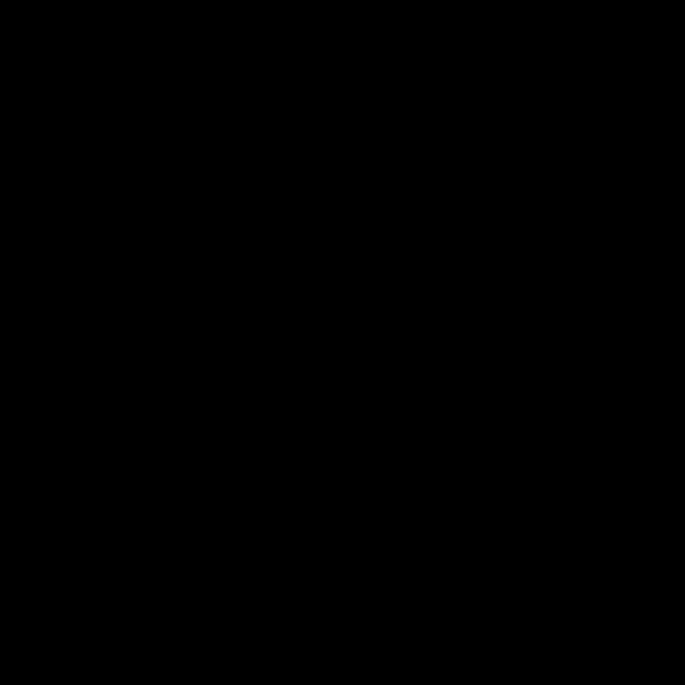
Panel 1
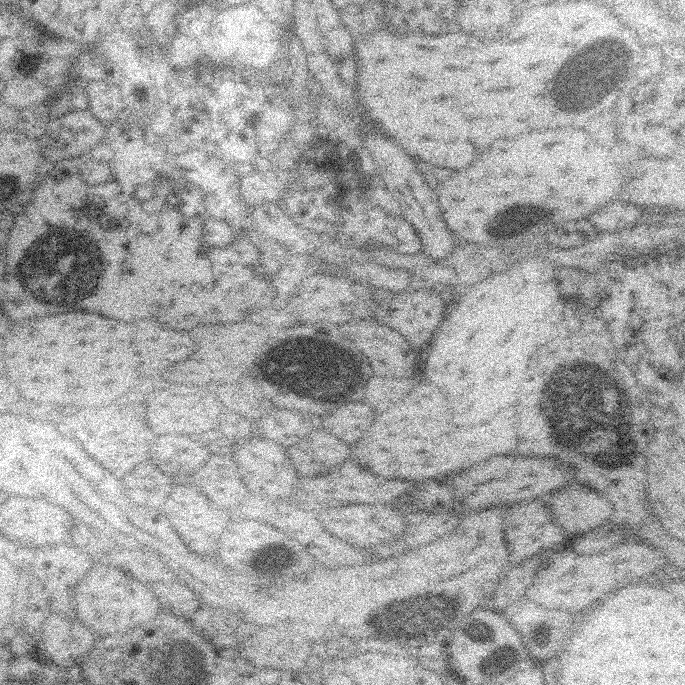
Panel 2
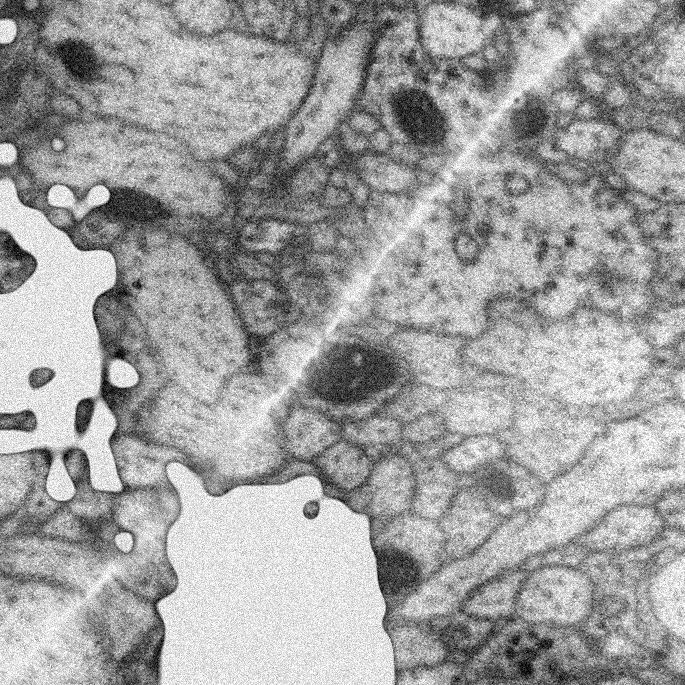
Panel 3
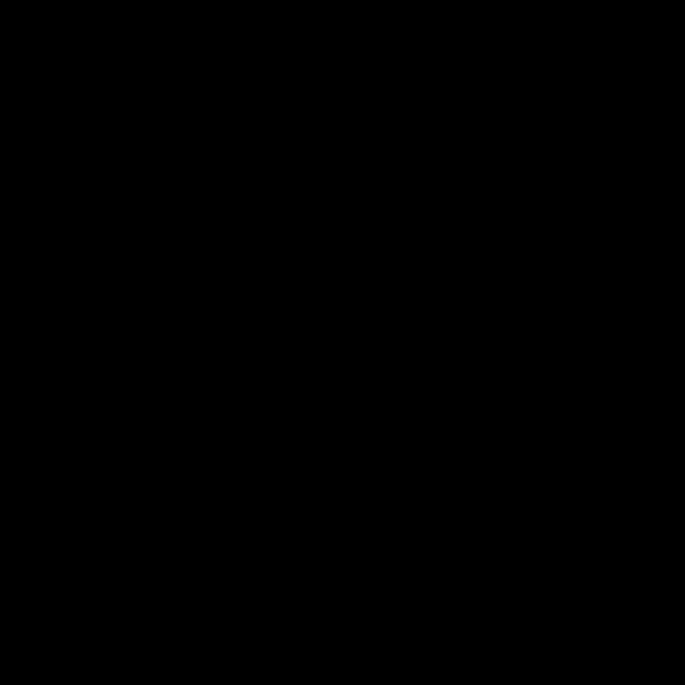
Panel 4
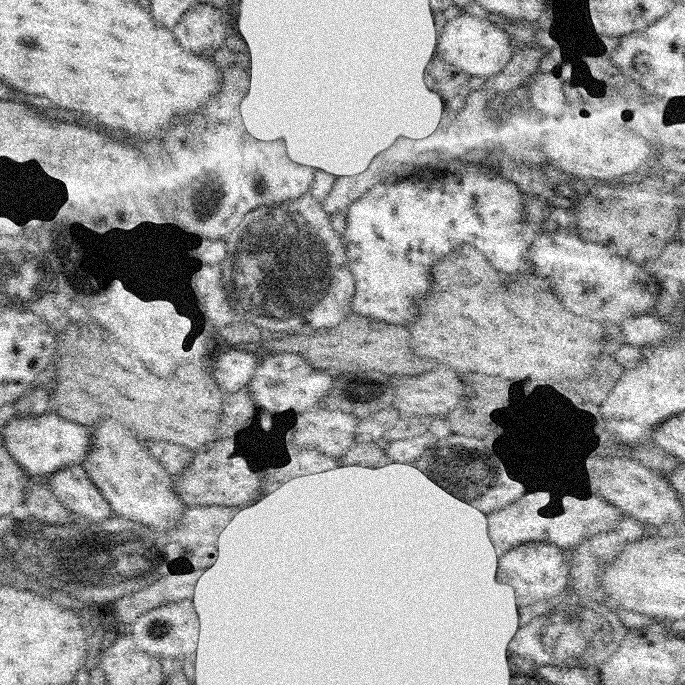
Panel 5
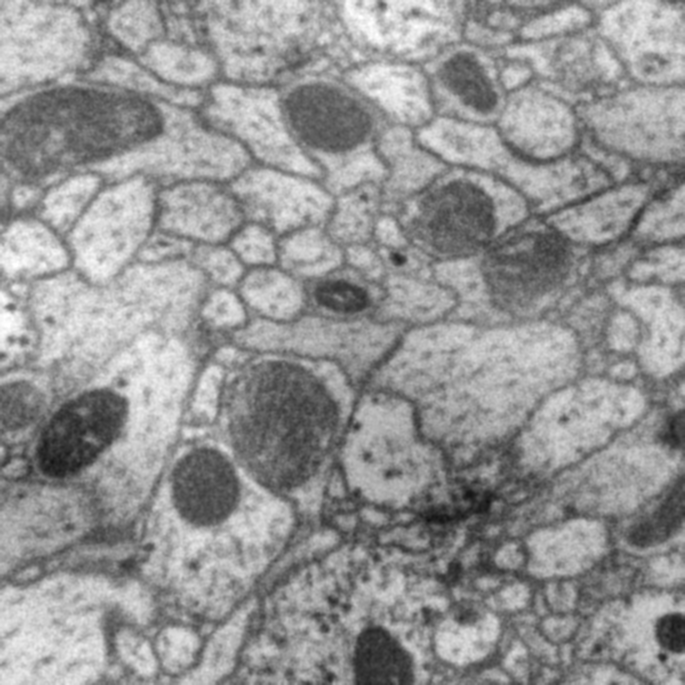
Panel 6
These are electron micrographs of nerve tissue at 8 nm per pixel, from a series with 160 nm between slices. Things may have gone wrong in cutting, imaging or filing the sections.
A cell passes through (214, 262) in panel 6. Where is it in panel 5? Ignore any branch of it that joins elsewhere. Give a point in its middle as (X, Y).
(238, 408)

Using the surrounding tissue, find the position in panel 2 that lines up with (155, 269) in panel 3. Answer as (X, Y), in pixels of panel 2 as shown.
(534, 275)

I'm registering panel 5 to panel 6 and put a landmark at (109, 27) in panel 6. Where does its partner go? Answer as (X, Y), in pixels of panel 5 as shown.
(95, 655)

